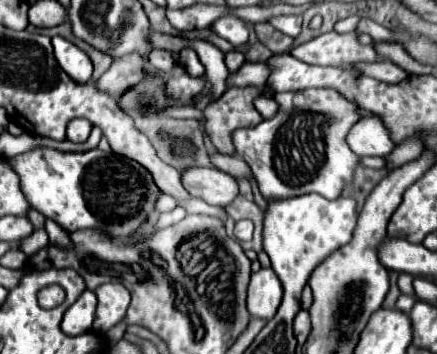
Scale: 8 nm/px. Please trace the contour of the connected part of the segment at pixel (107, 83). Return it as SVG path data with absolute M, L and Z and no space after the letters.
M138 53L124 55L122 59L116 59L98 81L94 81L94 87L114 99L120 99L128 89L140 83L142 69L144 59Z

